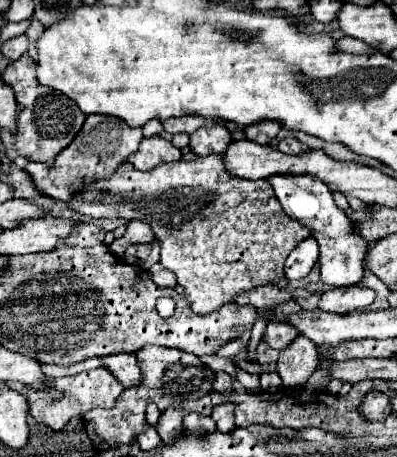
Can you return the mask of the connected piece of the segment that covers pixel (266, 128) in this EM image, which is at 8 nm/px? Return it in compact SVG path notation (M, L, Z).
M260 120L260 122L250 124L248 128L244 128L244 134L252 142L270 144L270 140L276 138L278 130L280 130L280 122L278 120Z

